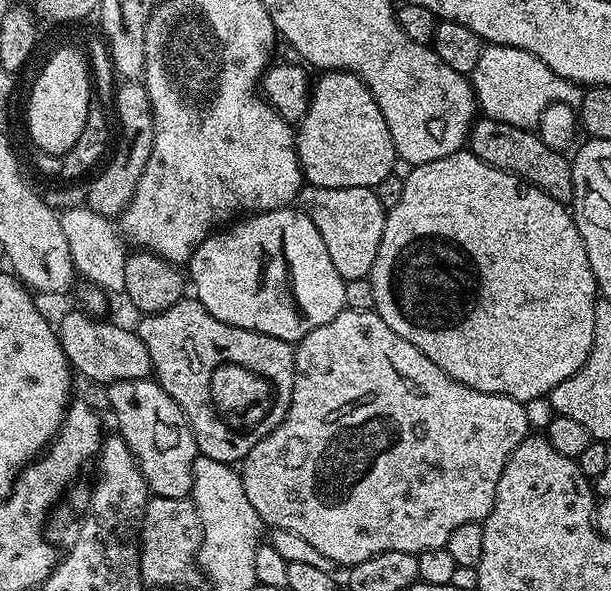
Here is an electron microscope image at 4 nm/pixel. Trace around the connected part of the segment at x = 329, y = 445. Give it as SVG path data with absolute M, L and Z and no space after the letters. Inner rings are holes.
M347 310L339 312L337 316L330 318L330 322L326 322L326 326L318 326L314 330L310 330L310 334L306 334L298 341L294 351L296 354L296 373L294 374L294 390L290 398L288 417L273 432L266 434L266 438L262 438L262 442L258 442L258 446L254 446L254 450L250 450L250 454L244 456L242 467L239 469L240 481L246 490L246 498L250 498L250 506L254 506L254 510L260 515L261 521L269 529L285 528L294 534L302 534L302 538L306 538L306 542L310 542L310 546L314 546L319 552L326 554L326 558L330 558L333 565L340 566L340 564L344 564L343 566L351 566L358 562L366 562L366 558L374 558L374 554L379 552L402 550L403 552L418 554L422 550L447 548L450 534L454 534L454 530L458 530L458 526L480 524L488 517L494 506L494 494L498 490L498 478L502 478L502 470L506 466L510 454L530 434L526 410L521 401L502 394L486 394L482 390L474 390L462 382L451 380L445 372L438 370L438 366L434 366L434 362L430 362L430 358L426 358L421 354L418 346L410 346L410 342L406 342L406 338L398 338L398 334L394 334L394 330L390 330L390 326L386 326L386 322L382 322L382 318L375 310L371 312L350 312Z

